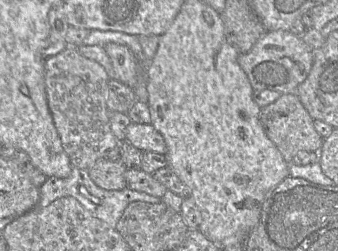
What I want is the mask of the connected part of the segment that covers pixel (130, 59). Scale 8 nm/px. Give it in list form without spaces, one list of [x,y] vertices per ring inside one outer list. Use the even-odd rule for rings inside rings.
[[[108,43],[104,50],[111,60],[117,81],[134,88],[139,81],[139,63],[132,51],[125,45]]]

